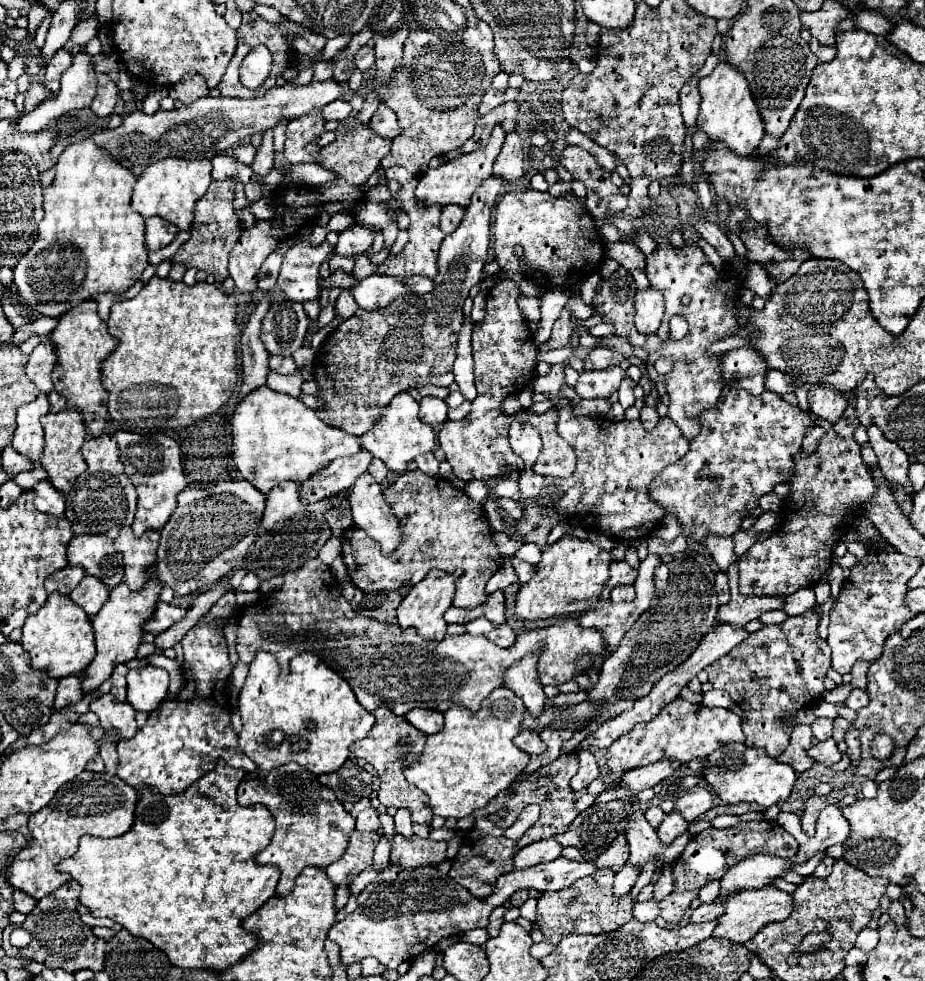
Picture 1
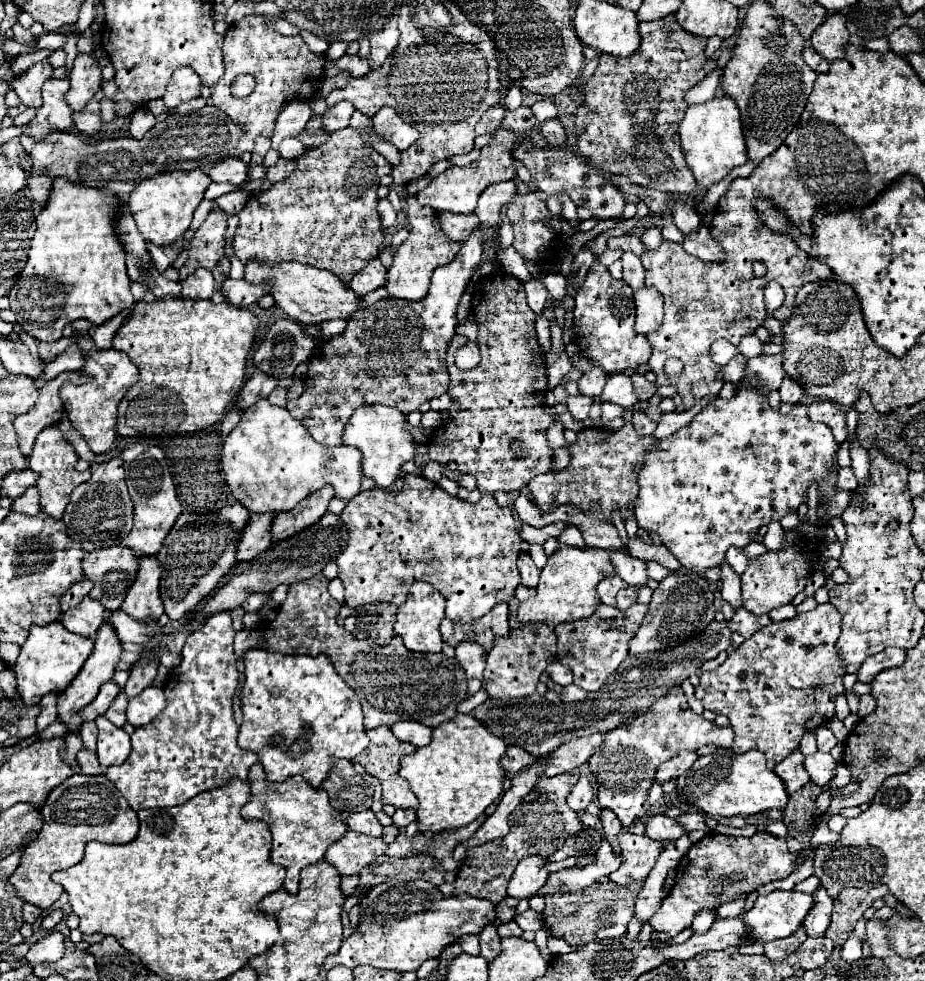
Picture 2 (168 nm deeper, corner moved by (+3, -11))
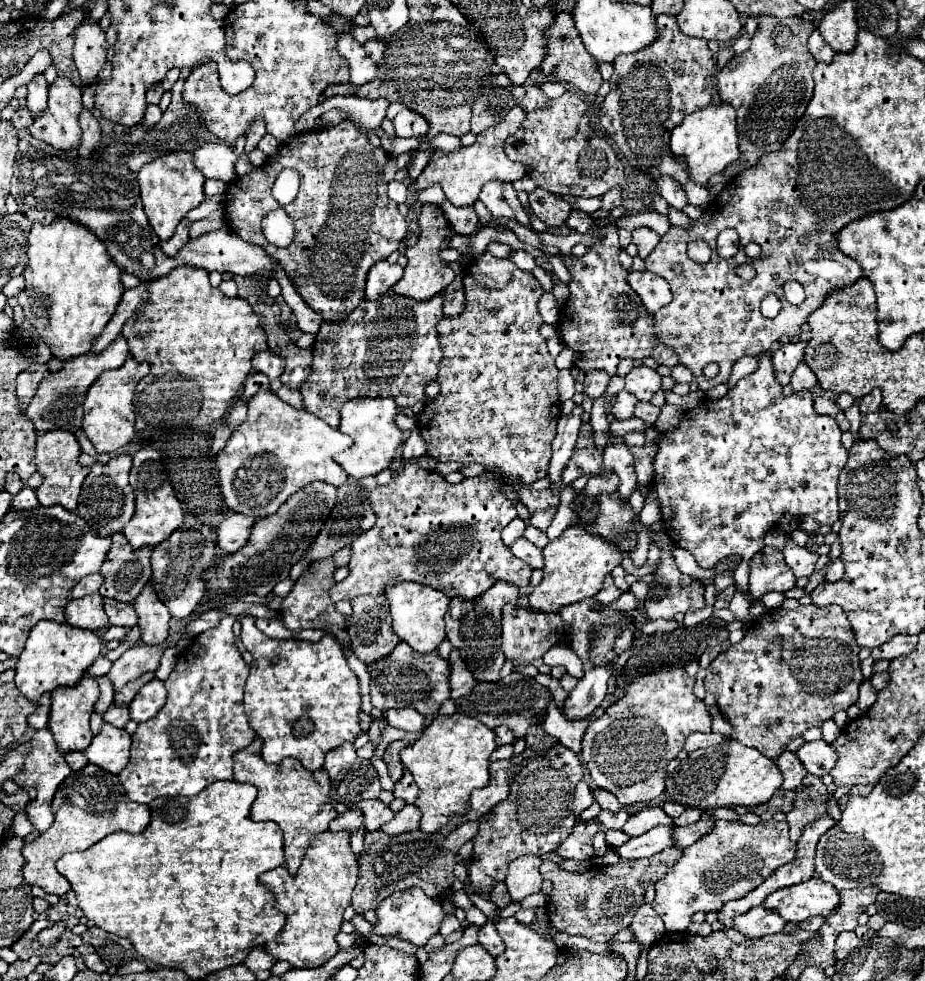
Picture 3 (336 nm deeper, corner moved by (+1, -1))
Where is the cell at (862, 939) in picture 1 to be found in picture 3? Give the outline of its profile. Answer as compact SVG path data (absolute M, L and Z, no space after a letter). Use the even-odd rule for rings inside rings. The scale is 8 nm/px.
M843 932L837 936L837 944L835 944L835 958L845 958L851 950L855 950L859 944L859 938L855 936L855 932Z

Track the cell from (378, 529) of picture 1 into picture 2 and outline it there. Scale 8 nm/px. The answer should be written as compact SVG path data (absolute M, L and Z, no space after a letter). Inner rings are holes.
M269 400L255 402L243 414L237 428L225 438L221 454L221 470L233 492L233 500L241 502L253 514L289 512L325 484L335 488L337 498L351 500L361 492L363 474L359 464L361 454L357 448L315 442L287 408L273 406Z

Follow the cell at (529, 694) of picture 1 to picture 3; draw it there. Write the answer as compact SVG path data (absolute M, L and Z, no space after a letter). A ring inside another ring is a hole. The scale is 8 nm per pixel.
M505 606L503 608L503 644L501 650L505 654L505 660L511 662L513 668L517 666L529 666L535 658L541 658L553 644L559 642L563 632L563 620L559 614L545 614L545 612L533 612L527 608L517 606Z

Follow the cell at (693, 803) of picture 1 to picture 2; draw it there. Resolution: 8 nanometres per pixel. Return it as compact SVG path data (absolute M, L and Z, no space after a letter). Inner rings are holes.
M653 816L645 822L645 836L651 840L677 840L687 830L669 816Z

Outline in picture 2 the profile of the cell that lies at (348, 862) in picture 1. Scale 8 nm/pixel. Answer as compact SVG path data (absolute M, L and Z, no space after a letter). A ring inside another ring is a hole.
M347 830L337 842L329 846L325 852L327 862L331 862L341 876L359 874L365 866L369 866L377 856L387 852L387 844L383 838L373 838L355 830Z

